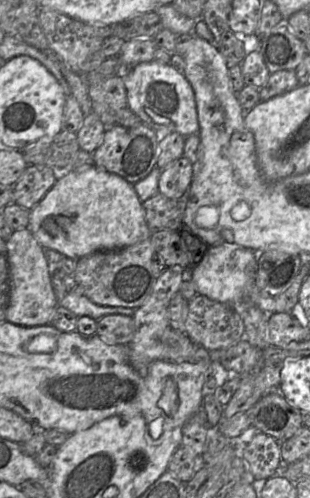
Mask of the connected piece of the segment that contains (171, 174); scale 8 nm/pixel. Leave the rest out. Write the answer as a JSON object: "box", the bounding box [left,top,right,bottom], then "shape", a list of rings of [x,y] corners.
{"box":[159,156,193,199],"shape":[[[185,156],[162,169],[159,177],[159,193],[168,199],[178,199],[188,193],[193,178],[193,164]]]}

